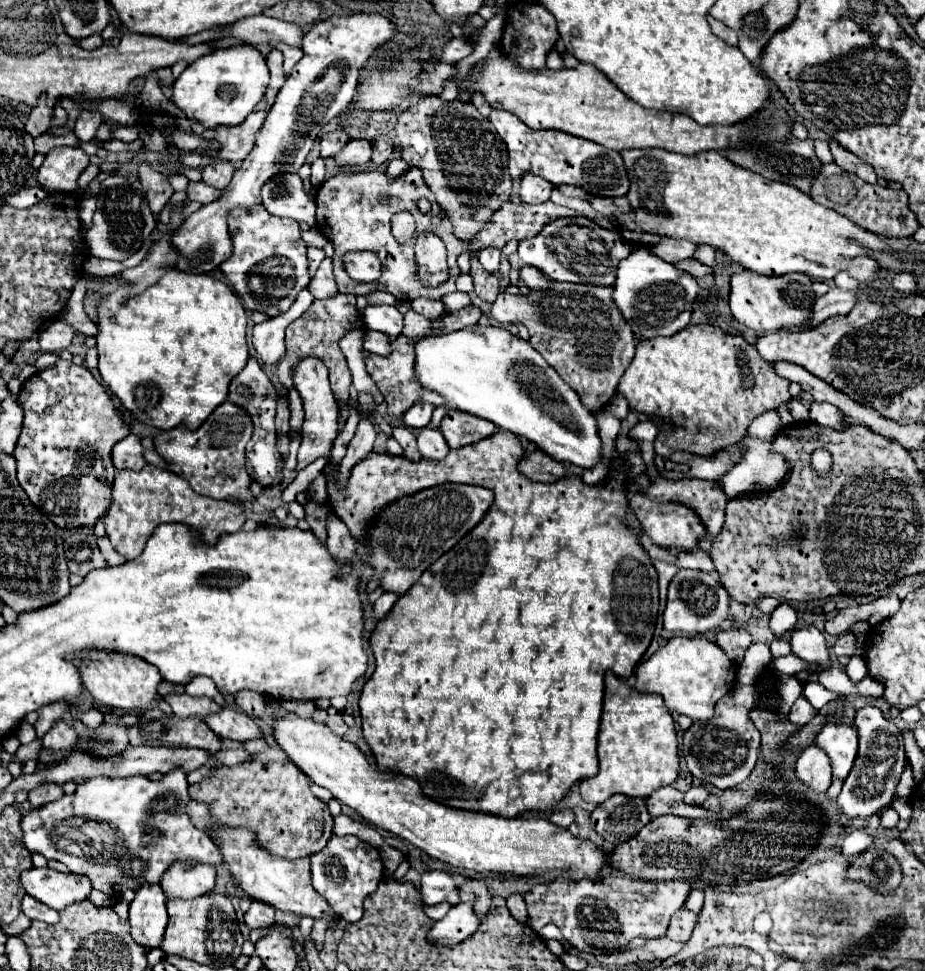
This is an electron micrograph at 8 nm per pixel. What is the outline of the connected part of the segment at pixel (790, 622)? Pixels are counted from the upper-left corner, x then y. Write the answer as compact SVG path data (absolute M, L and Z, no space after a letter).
M781 603L781 605L771 613L771 623L769 623L769 627L771 627L771 631L775 633L775 637L779 637L779 635L791 631L795 623L797 623L797 611L795 611L791 605Z

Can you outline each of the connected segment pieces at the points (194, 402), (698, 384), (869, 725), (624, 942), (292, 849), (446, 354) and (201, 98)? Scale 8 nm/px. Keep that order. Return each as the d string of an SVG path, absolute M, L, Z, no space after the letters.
M169 271L141 295L125 301L125 287L105 297L99 315L99 373L103 383L123 401L139 421L169 431L177 425L199 429L203 421L227 399L231 379L247 365L247 315L235 291L211 275Z
M689 325L673 337L639 341L633 363L619 383L619 393L627 397L631 409L673 425L675 433L655 439L661 457L673 451L705 457L739 443L757 415L791 399L787 389L789 381L775 375L753 345L711 325Z
M877 707L859 709L855 715L855 727L859 733L859 755L843 783L837 803L847 817L865 819L871 817L873 813L879 813L883 807L889 807L889 803L893 801L895 787L905 769L907 757L903 751L903 739L899 741L901 731Z
M617 875L617 877L605 877L599 883L591 883L587 879L575 883L569 877L557 877L551 883L537 883L531 887L529 893L525 893L525 903L527 903L527 913L529 913L529 927L539 933L543 925L555 923L563 937L571 941L571 945L577 951L583 953L615 953L623 947L627 947L633 939L643 937L643 939L657 939L665 935L669 927L669 919L675 911L679 911L691 891L691 883L683 881L647 881L647 879L631 879L629 875Z
M265 751L251 755L249 761L235 767L217 765L201 783L189 785L189 797L205 801L217 823L251 829L257 833L261 847L285 859L311 857L319 853L333 835L329 807L311 793L309 779L301 775L295 763L265 763Z
M475 325L475 327L455 331L449 335L427 337L415 345L415 351L417 351L417 363L415 363L417 379L427 389L441 393L447 399L447 405L453 405L455 409L467 411L471 415L477 415L481 419L495 423L501 429L507 429L519 437L525 437L527 441L535 443L537 449L551 455L551 459L555 459L555 461L569 461L577 467L593 469L601 461L609 465L619 459L625 467L629 467L629 475L627 475L629 481L637 479L637 475L647 475L647 479L653 483L653 477L647 473L647 463L641 457L639 445L633 453L617 453L615 451L609 457L603 457L599 427L595 423L593 413L583 407L579 395L557 375L557 371L541 357L539 351L535 351L527 341L513 337L503 327Z
M249 45L227 47L197 59L179 75L173 85L173 103L189 119L201 123L205 129L215 129L221 125L233 127L243 123L255 105L263 99L267 83L267 61L257 49Z

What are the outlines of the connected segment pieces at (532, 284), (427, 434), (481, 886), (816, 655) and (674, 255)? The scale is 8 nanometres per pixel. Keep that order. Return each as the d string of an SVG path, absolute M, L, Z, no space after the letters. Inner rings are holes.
M523 267L519 273L529 289L541 289L541 287L549 285L549 279L545 275L541 275L541 271L537 271L535 267Z
M423 429L417 435L417 443L419 443L419 451L423 457L427 459L445 459L449 453L447 441L443 439L439 429Z
M465 879L465 883L459 889L461 901L473 903L473 911L485 919L493 907L491 895L487 891L487 881L485 879Z
M803 627L803 629L795 629L791 633L789 639L791 645L791 653L797 655L803 661L809 663L819 663L823 665L829 657L827 653L827 645L825 645L825 637L817 627Z
M663 237L657 245L649 247L649 251L653 255L659 255L659 259L663 259L667 263L689 259L689 257L693 257L695 249L697 249L697 245L693 245L689 241L677 241L677 239L669 239L669 237Z

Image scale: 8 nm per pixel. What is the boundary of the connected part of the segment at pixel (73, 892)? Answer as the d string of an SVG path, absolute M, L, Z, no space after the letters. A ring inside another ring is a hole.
M31 867L23 871L23 889L33 899L49 905L51 909L65 909L71 903L85 901L91 893L91 881L75 873L59 873L49 867L37 869Z

